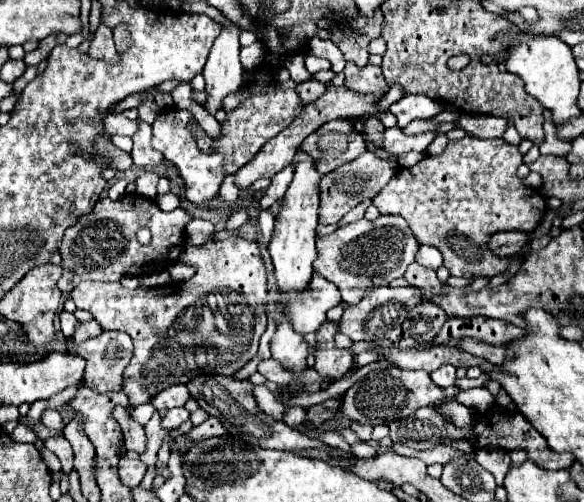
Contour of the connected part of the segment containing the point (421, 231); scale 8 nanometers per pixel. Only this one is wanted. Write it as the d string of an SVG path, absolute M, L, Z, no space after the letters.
M463 137L449 141L439 155L429 155L413 167L399 167L373 203L381 215L403 217L421 245L437 247L451 275L493 277L507 269L509 259L493 257L487 249L489 235L497 231L533 231L547 207L545 197L537 189L525 187L517 177L521 163L519 149L503 139Z

